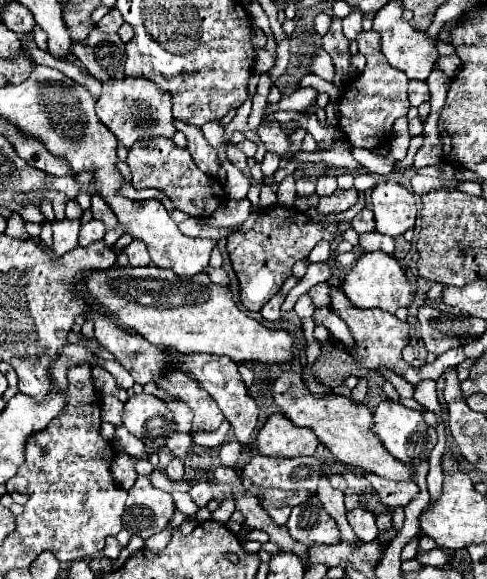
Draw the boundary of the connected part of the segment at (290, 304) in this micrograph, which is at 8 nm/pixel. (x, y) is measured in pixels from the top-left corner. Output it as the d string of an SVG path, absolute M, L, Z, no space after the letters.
M310 264L308 266L308 272L306 276L290 290L290 294L286 296L284 304L282 304L282 312L290 312L298 300L300 294L308 292L312 286L316 284L322 284L322 282L328 282L332 276L336 274L336 270L330 266L330 264Z

